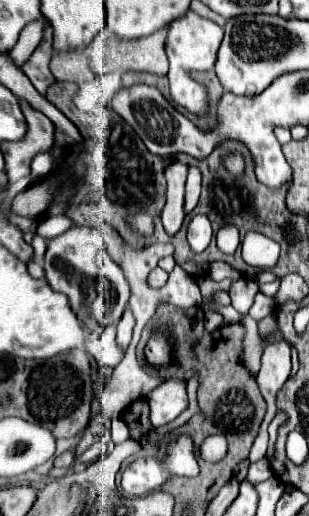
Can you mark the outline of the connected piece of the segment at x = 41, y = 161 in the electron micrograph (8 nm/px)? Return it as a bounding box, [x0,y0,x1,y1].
[32,151,52,177]

